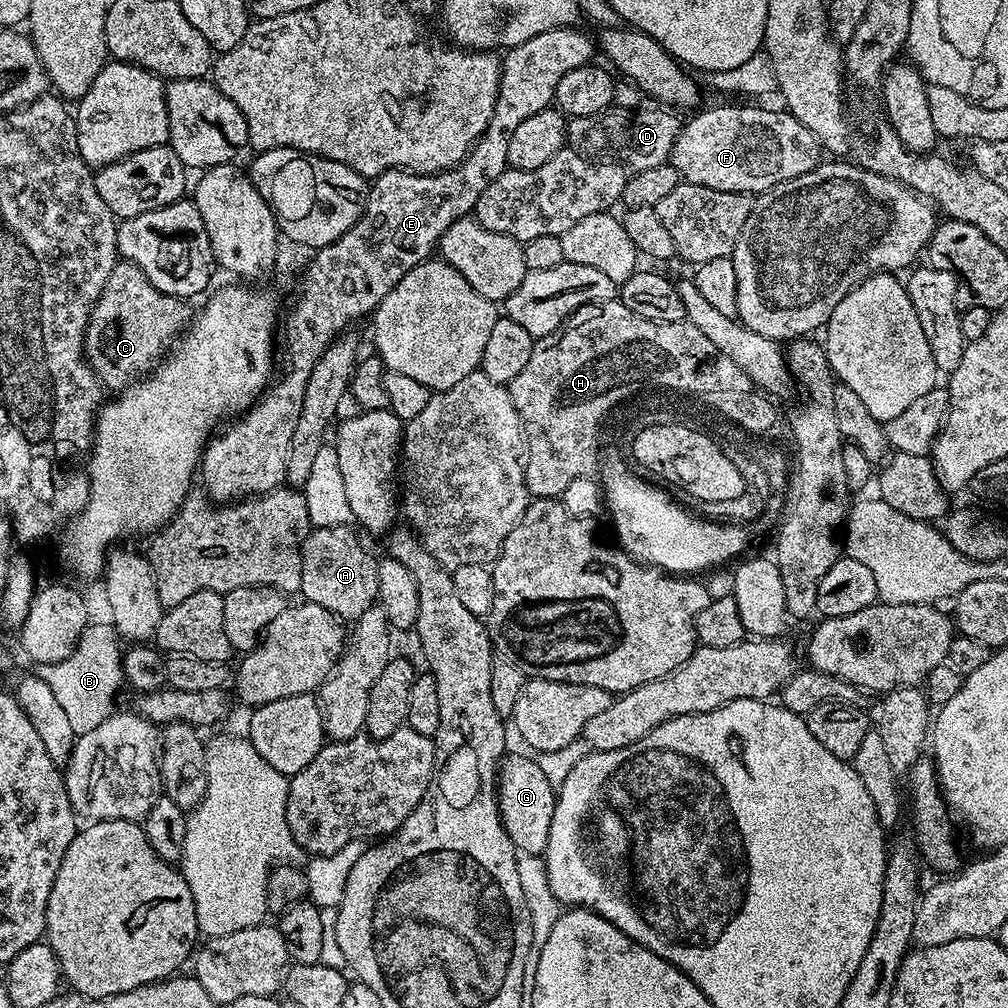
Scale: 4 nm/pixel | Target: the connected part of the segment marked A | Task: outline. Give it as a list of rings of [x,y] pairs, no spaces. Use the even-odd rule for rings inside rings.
[[[349,525],[313,528],[302,546],[302,582],[299,595],[309,604],[329,608],[341,621],[355,622],[377,603],[377,561],[368,557],[364,544]]]

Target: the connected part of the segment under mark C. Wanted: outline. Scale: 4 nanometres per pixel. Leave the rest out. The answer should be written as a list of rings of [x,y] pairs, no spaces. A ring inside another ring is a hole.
[[[121,259],[110,270],[84,335],[84,356],[105,389],[120,390],[133,383],[143,373],[140,371],[165,351],[164,344],[171,345],[179,337],[190,323],[190,311],[184,304],[183,299],[159,292],[144,271],[129,260]]]

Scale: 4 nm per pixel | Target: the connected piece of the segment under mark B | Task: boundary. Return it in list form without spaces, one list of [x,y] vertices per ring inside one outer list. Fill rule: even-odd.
[[[89,623],[84,633],[77,638],[73,652],[64,660],[53,664],[41,664],[38,668],[40,679],[50,686],[54,699],[62,706],[70,726],[74,726],[77,736],[86,734],[86,730],[95,730],[102,726],[106,718],[117,711],[116,695],[120,687],[125,687],[122,644],[111,623]]]

